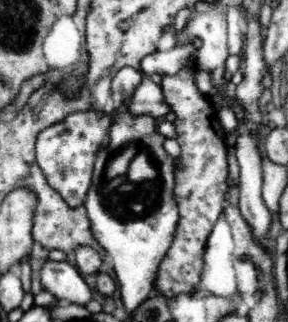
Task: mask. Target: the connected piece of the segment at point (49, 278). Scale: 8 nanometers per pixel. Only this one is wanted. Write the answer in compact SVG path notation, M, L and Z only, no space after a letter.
M46 261L42 267L42 287L58 301L86 305L92 299L90 287L68 261Z

